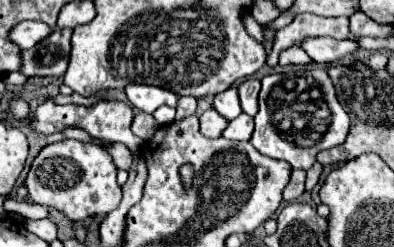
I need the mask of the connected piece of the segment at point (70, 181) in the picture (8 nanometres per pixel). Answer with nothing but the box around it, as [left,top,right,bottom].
[26,140,122,222]

